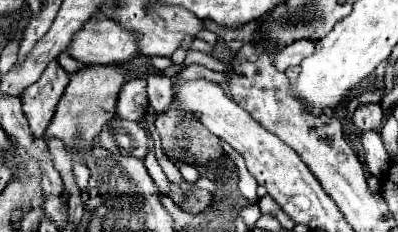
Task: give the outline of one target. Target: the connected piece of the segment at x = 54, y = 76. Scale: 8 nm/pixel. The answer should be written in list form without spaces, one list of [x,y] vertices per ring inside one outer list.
[[[53,60],[49,62],[41,78],[23,92],[23,98],[21,98],[23,112],[37,138],[43,136],[43,132],[47,130],[55,114],[57,102],[67,84],[69,84],[69,74],[61,68],[57,60]]]

